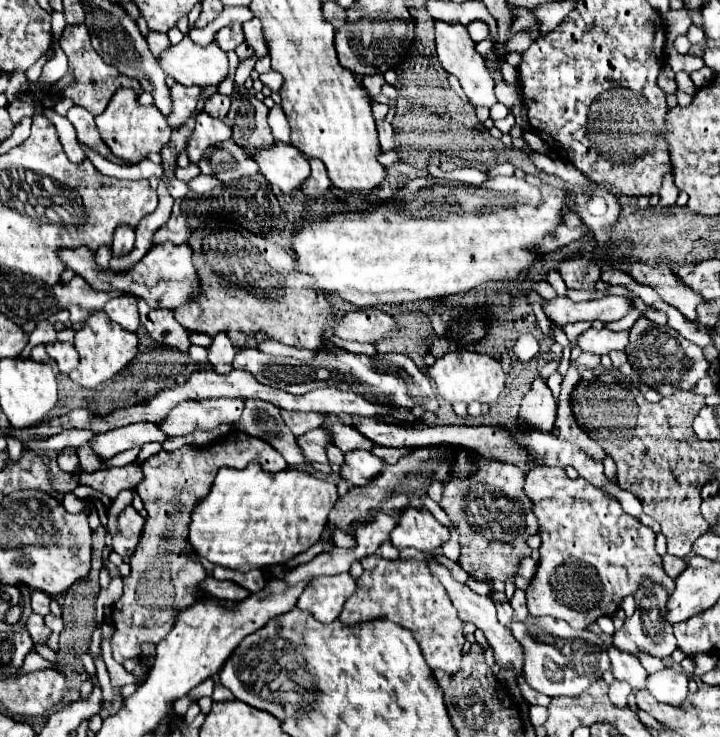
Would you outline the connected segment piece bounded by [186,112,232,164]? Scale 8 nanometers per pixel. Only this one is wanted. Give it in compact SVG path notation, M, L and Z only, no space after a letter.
M200 112L196 116L196 128L190 134L188 148L186 148L186 152L190 156L190 164L198 164L208 148L218 146L220 142L228 140L230 136L232 136L232 132L222 120L210 118L206 112Z

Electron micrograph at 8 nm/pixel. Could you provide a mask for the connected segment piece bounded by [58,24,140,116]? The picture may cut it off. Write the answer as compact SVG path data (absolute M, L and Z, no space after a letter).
M76 24L76 26L66 26L62 36L60 36L60 46L64 50L64 54L68 56L68 66L74 74L74 82L60 88L60 96L70 98L76 106L82 106L86 110L90 110L94 116L98 116L110 102L110 98L114 96L116 90L120 88L132 88L136 94L140 94L140 86L136 80L126 80L126 76L122 76L116 68L110 68L92 48L90 44L90 34L86 24Z

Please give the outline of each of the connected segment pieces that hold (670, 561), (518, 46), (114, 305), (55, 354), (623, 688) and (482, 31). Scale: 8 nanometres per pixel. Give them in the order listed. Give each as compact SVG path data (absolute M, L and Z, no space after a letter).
M664 554L662 556L662 564L664 564L664 572L670 576L670 578L676 578L678 574L684 572L686 568L686 560L678 558L678 556L672 556L672 554Z
M522 30L522 32L514 32L514 36L510 38L508 46L506 46L506 54L508 52L522 52L526 48L526 44L532 44L534 38L530 36L530 32Z
M122 296L122 298L114 298L110 302L106 302L104 312L108 314L108 318L116 324L120 324L124 330L136 332L140 328L140 320L138 320L138 310L134 304L134 298L130 296Z
M70 342L46 344L46 352L56 360L56 368L60 374L70 374L78 366L78 352Z
M620 682L620 690L610 690L610 702L620 710L628 708L628 696L630 696L630 686L626 682Z
M474 20L474 22L468 24L468 32L470 32L470 36L472 36L474 42L480 42L480 40L488 38L490 26L486 22L482 22L482 20Z

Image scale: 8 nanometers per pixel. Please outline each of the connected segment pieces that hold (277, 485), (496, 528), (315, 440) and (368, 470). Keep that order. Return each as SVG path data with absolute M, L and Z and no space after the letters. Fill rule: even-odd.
M256 462L244 470L220 468L206 500L200 500L190 514L188 542L198 556L210 560L212 564L240 572L264 568L270 564L284 564L300 552L308 550L320 538L322 528L328 522L328 512L334 508L336 500L336 484L318 480L304 470L282 470L276 474L266 474L262 468L258 468Z
M482 462L482 466L466 480L452 478L444 486L444 498L440 502L442 510L448 514L456 530L460 532L460 558L458 564L476 580L502 580L516 576L520 560L528 556L526 546L528 534L538 532L538 522L526 504L526 494L522 492L524 472L510 464ZM490 534L512 534L508 542L490 540Z
M316 428L298 436L298 444L302 444L302 450L310 462L328 464L326 450L332 444L332 432L328 428Z
M358 450L346 454L346 464L342 466L342 476L350 480L354 486L366 486L366 482L372 482L380 476L386 462L372 452Z

